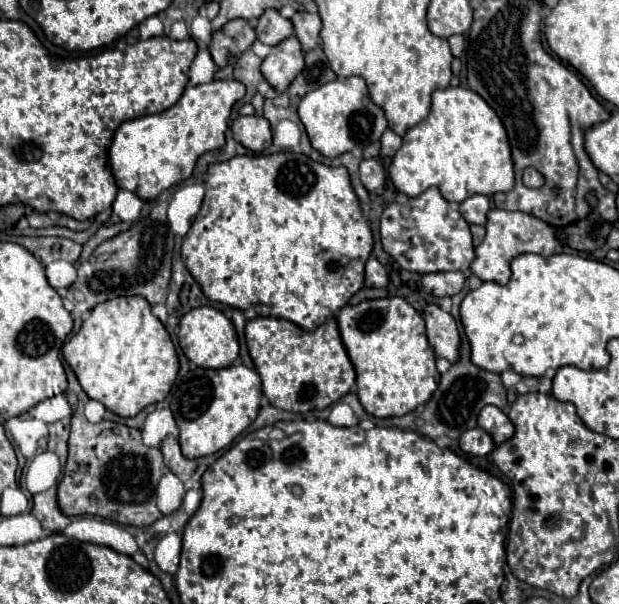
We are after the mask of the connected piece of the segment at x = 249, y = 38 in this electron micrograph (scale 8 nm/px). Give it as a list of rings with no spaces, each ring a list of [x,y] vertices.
[[[232,19],[222,29],[212,33],[210,53],[218,67],[226,67],[230,57],[242,55],[256,41],[256,31],[246,19]]]

